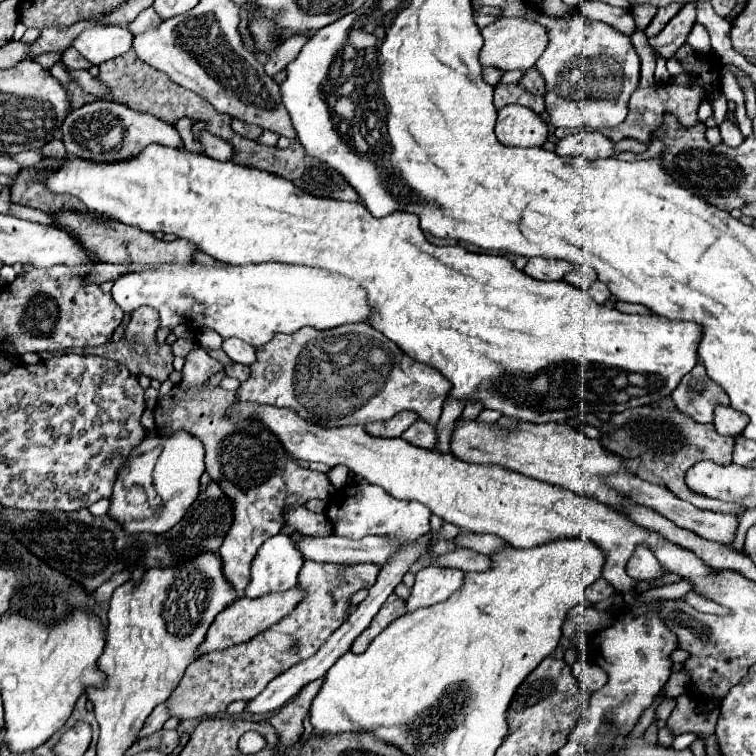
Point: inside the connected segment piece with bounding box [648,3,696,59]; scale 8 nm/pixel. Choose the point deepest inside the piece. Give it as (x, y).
(673, 36)

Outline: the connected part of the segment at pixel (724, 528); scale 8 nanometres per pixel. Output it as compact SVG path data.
M618 473L618 475L606 475L606 485L610 489L616 489L620 495L626 495L628 499L632 499L634 503L642 505L642 507L648 507L660 515L664 515L666 519L670 519L672 523L676 523L678 527L682 529L688 529L692 533L696 533L698 537L704 537L708 541L716 541L716 543L722 543L722 545L730 545L736 537L736 531L738 531L738 515L734 513L716 513L716 511L704 511L704 509L698 509L682 499L678 499L674 493L670 493L666 487L658 487L658 485L650 485L642 479L638 479L636 475L630 475L630 473Z

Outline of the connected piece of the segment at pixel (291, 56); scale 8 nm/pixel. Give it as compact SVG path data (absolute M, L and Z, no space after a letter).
M295 35L287 38L282 44L271 49L269 59L264 69L270 77L283 70L288 63L293 61L308 41L307 35Z

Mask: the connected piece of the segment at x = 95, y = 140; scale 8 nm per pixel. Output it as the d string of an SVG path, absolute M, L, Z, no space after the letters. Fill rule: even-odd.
M94 101L88 103L76 111L72 111L64 123L62 123L62 141L72 157L80 159L90 159L94 163L114 163L122 159L130 159L142 151L142 147L150 143L166 145L166 147L178 147L182 149L184 143L178 135L178 131L168 125L166 121L150 115L150 113L140 113L134 111L126 105L112 103L112 101ZM108 139L114 139L114 147L108 143Z

